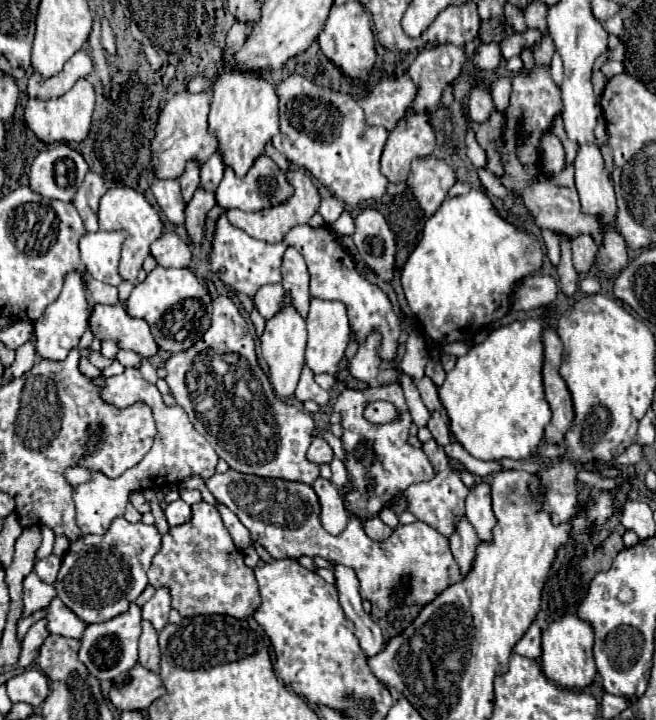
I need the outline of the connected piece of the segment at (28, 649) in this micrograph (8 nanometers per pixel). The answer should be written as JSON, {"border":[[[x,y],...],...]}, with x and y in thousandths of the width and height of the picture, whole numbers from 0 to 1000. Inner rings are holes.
{"border":[[[70,858],[58,861],[58,864],[43,875],[43,881],[40,881],[37,889],[34,889],[34,906],[30,906],[27,925],[43,928],[43,925],[52,919],[52,914],[55,914],[58,906],[61,906],[64,892],[73,886],[73,881],[76,881],[76,878],[73,878],[73,872],[70,872]]]}

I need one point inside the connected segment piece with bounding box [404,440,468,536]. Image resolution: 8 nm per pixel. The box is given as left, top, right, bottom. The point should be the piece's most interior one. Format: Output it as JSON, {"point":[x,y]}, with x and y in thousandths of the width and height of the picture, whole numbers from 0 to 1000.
{"point":[665,697]}

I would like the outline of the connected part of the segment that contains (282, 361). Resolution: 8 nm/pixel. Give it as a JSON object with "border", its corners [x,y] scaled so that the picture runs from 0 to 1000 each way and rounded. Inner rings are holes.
{"border":[[[436,411],[436,428],[405,447],[405,458],[396,469],[396,486],[412,514],[412,531],[427,556],[439,556],[448,550],[448,542],[457,528],[457,517],[463,508],[463,486],[466,486],[466,447],[445,428],[442,414]]]}

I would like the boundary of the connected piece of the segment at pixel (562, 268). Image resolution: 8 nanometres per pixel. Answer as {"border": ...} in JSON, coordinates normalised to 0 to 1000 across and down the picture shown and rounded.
{"border":[[[857,333],[854,344],[857,344],[857,358],[854,358],[854,367],[848,369],[848,378],[851,378],[851,386],[854,386],[854,400],[863,411],[872,411],[878,406],[878,397],[881,397],[881,381],[872,369],[869,336]]]}

